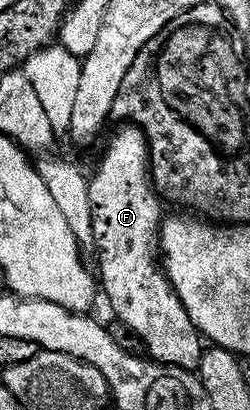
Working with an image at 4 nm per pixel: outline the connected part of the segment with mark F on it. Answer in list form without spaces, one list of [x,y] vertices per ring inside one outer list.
[[[125,124],[121,131],[114,136],[109,142],[109,151],[101,160],[97,171],[94,172],[93,178],[88,179],[89,199],[91,200],[91,224],[93,225],[92,245],[97,245],[97,266],[99,271],[99,286],[103,291],[103,298],[109,301],[109,306],[113,309],[112,317],[116,321],[127,324],[127,328],[131,328],[143,340],[145,345],[145,354],[152,361],[162,362],[164,366],[181,366],[185,370],[196,371],[199,360],[201,359],[201,351],[203,349],[202,335],[198,334],[197,326],[191,320],[191,316],[187,316],[187,308],[183,308],[183,304],[179,300],[179,296],[173,290],[173,285],[169,282],[169,278],[165,275],[164,269],[159,265],[159,227],[163,221],[163,213],[161,214],[162,199],[156,190],[153,189],[153,183],[149,177],[149,144],[145,140],[145,134],[140,128],[132,124]]]

